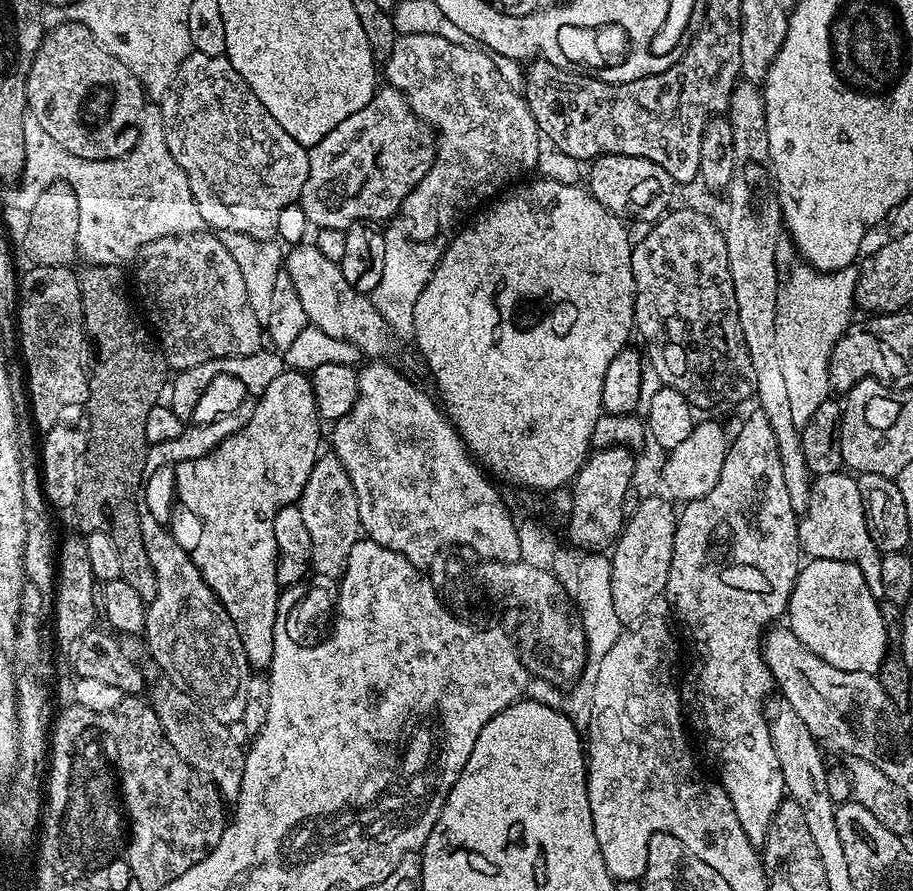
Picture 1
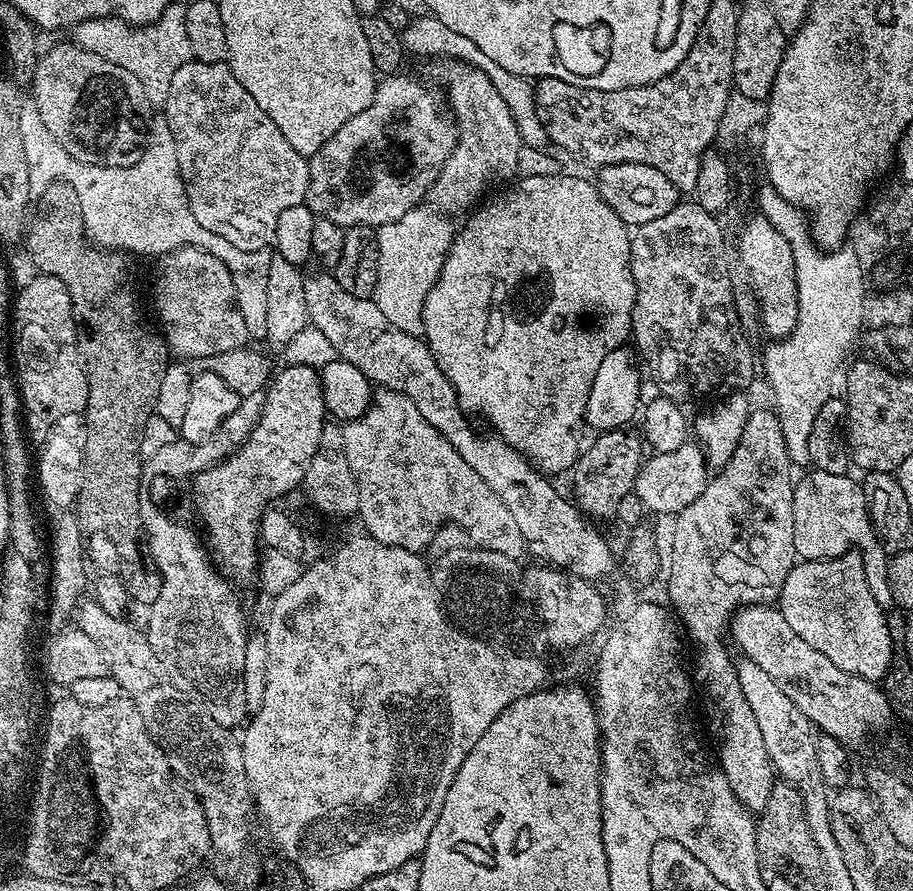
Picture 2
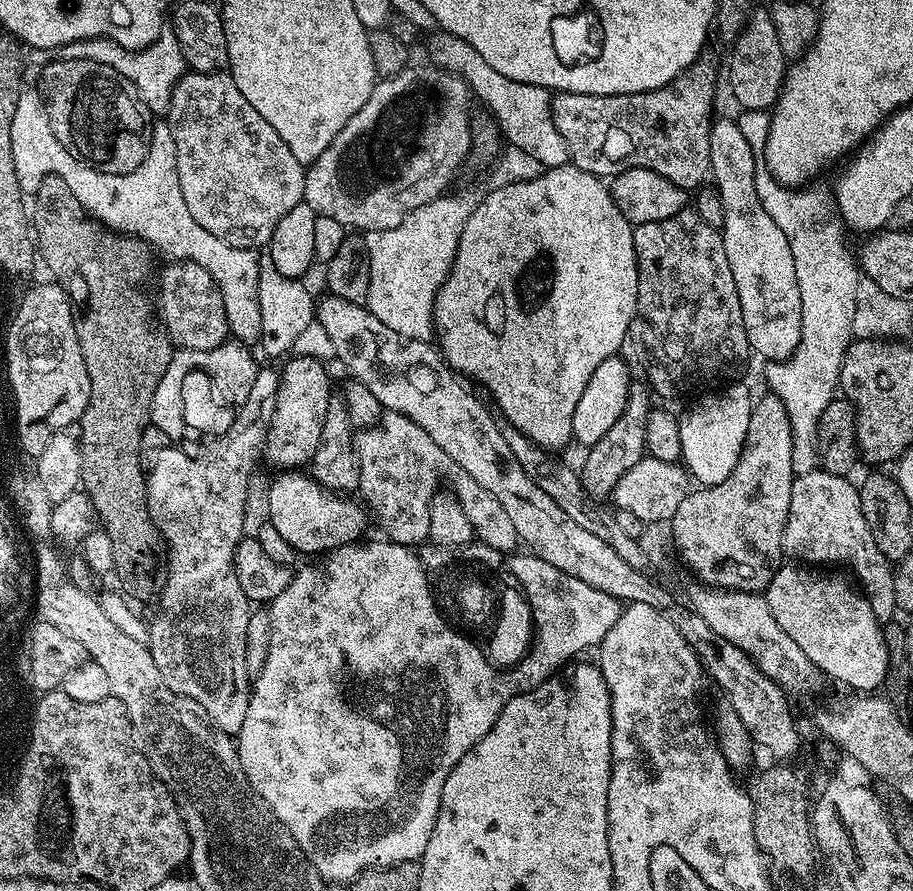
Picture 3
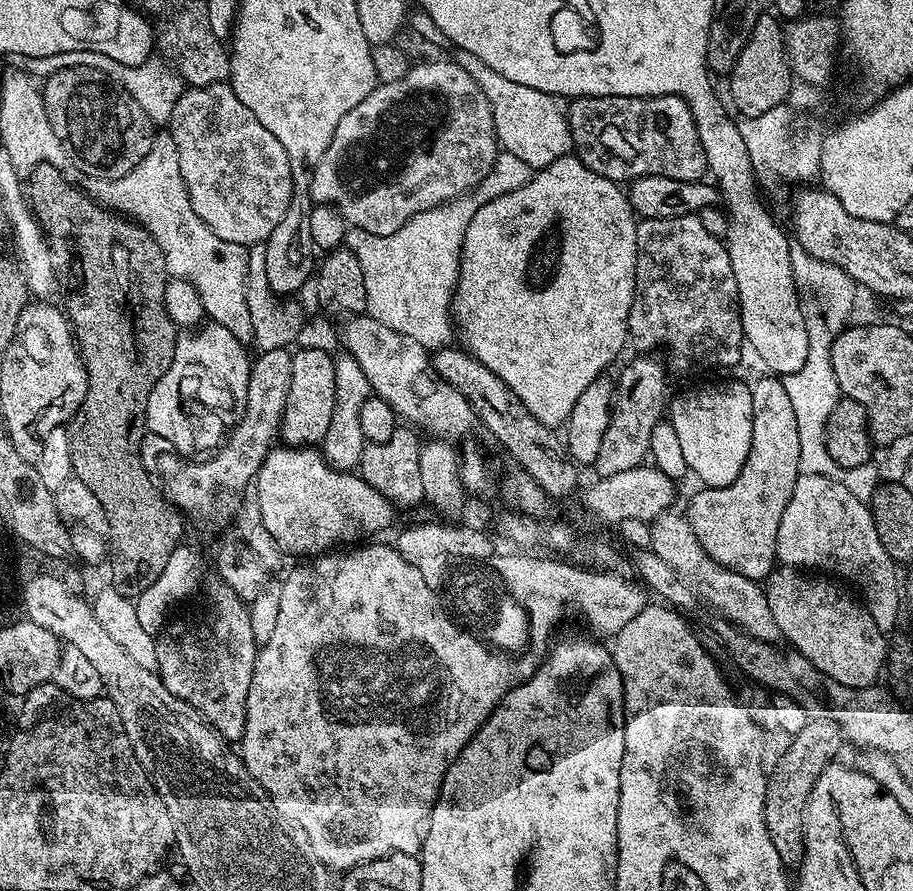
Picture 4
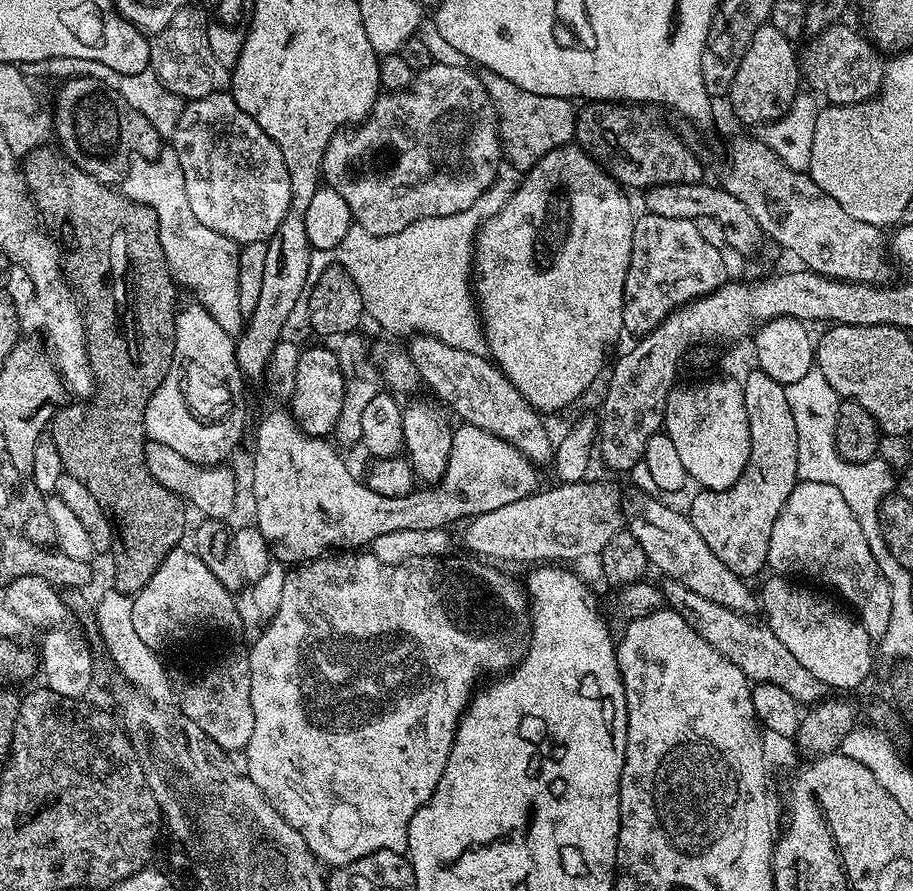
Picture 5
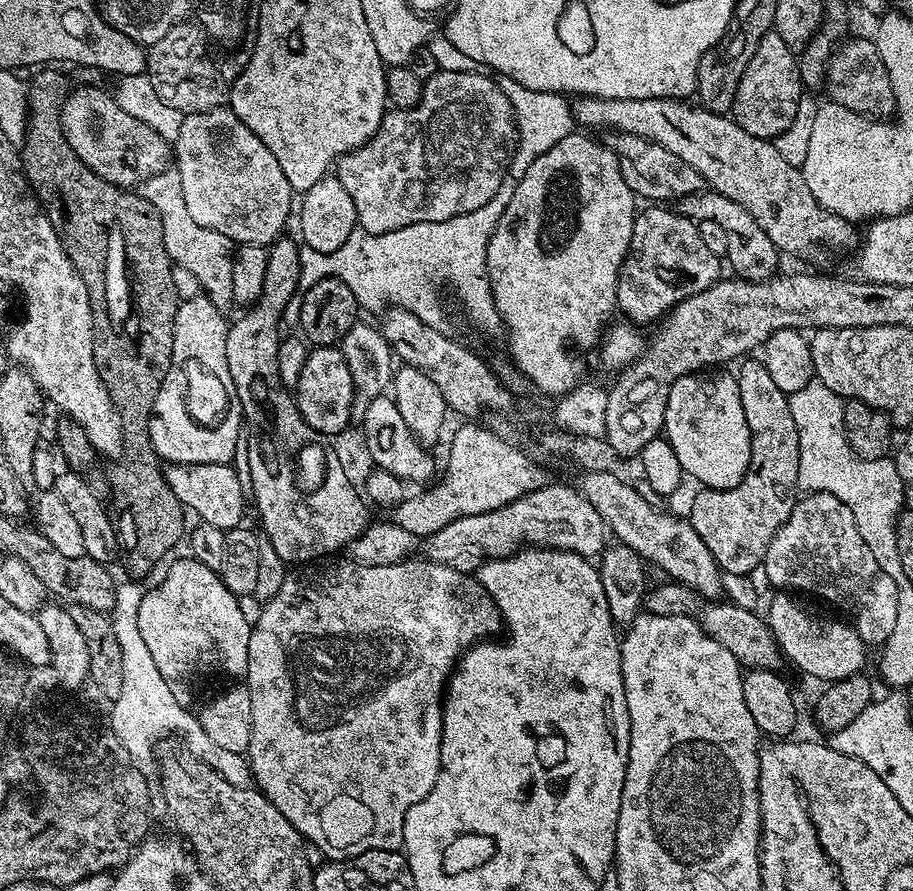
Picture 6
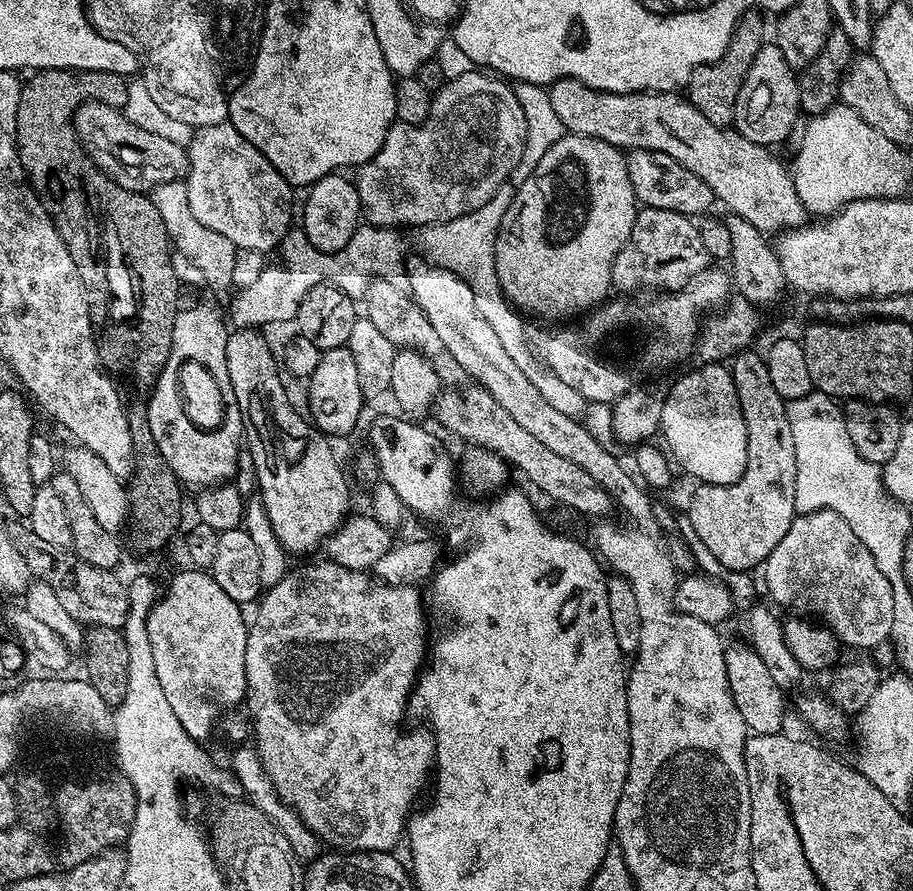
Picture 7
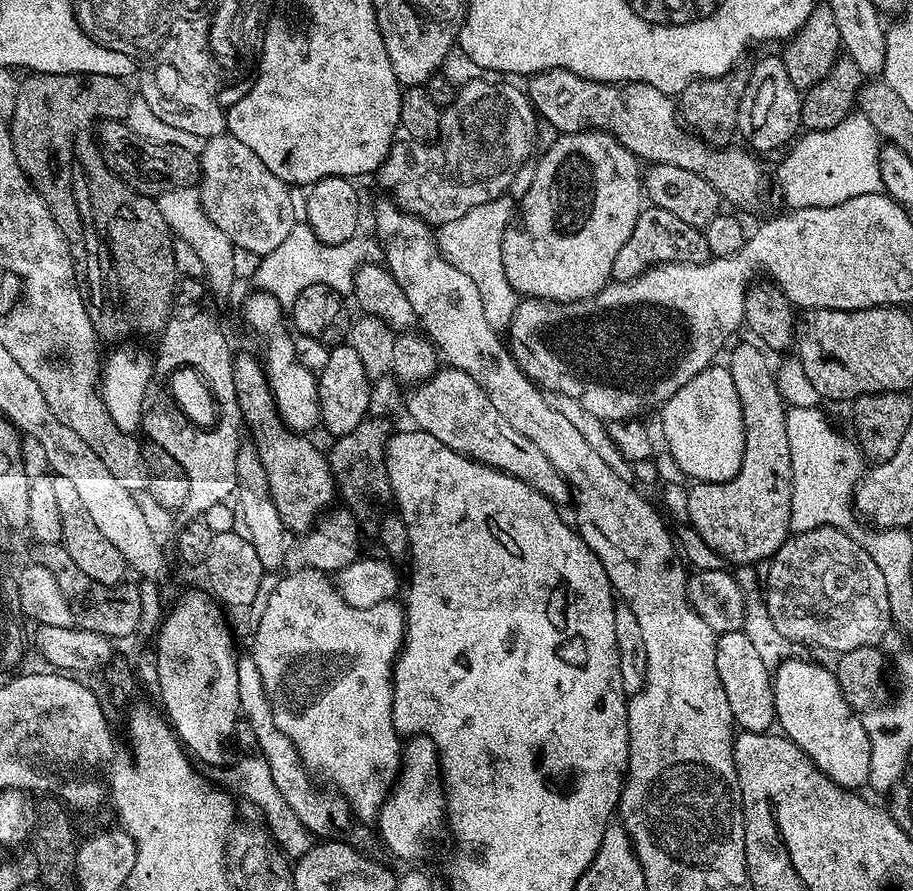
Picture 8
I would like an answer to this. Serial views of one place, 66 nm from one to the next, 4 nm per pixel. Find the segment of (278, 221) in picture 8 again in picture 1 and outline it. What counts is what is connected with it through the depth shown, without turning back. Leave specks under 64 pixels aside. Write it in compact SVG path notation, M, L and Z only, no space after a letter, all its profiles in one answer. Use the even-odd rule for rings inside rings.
M193 51L192 55L186 57L182 62L170 90L165 94L163 100L159 101L159 105L166 130L166 146L170 150L170 154L174 154L174 162L178 162L178 166L182 166L186 178L190 182L190 194L194 194L198 214L202 214L205 225L220 234L237 232L252 236L256 240L275 237L278 214L282 214L282 210L286 210L286 206L297 203L302 194L302 186L306 186L309 149L302 147L298 142L294 142L294 138L290 138L290 134L286 134L286 130L282 130L282 126L278 126L278 122L274 122L274 118L270 118L270 110L266 110L266 106L262 106L262 102L258 102L254 90L250 90L250 86L246 86L246 82L238 74L238 70L234 70L234 66L225 55L211 56Z

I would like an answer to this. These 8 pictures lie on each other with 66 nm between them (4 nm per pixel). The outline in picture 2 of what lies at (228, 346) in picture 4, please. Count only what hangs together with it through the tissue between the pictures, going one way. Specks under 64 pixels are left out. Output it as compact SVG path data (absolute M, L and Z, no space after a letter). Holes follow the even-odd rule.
M245 346L210 358L169 363L166 374L162 378L162 386L158 390L154 412L166 418L170 426L179 430L182 426L182 418L184 418L184 400L194 400L194 394L188 389L189 380L193 373L200 372L200 368L216 368L220 376L228 376L228 384L236 384L236 390L242 398L255 392L264 392L274 375L274 367L272 368L271 362L256 348L259 347Z

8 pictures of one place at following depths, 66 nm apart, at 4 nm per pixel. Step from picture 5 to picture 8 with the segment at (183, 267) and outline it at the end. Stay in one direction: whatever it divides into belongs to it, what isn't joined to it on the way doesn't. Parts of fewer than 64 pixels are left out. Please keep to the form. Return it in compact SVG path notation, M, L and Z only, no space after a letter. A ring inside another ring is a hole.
M195 187L175 188L159 193L155 197L158 210L162 210L162 218L166 218L166 226L171 230L173 237L180 240L196 255L196 260L200 263L200 268L204 271L204 276L208 279L208 288L218 295L224 296L232 287L238 284L238 279L234 274L233 253L236 245L210 222L210 214L200 201L200 193Z

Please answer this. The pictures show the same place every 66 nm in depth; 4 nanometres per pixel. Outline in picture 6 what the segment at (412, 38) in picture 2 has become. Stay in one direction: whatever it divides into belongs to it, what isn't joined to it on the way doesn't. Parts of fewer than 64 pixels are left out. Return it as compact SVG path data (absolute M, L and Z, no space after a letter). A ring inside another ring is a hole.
M497 75L495 81L496 85L502 90L502 94L510 102L512 113L516 119L517 138L512 154L510 172L513 177L519 178L522 174L526 174L526 170L530 170L530 166L534 162L538 162L538 158L542 158L542 154L546 154L546 150L550 150L550 146L558 146L558 142L562 142L562 138L573 135L574 121L572 119L572 108L567 95L558 92L530 90L526 86L522 86L522 82L514 82L514 78L510 78L509 76Z

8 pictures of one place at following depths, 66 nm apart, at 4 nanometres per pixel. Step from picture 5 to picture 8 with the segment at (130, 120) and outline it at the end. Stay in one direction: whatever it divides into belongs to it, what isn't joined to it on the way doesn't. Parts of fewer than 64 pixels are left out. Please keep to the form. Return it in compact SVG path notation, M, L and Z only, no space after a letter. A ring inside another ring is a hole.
M106 120L99 125L98 140L104 162L108 169L121 176L136 191L145 194L159 194L175 188L187 188L200 179L200 158L197 153L182 150L182 146L155 144L134 134L124 120Z

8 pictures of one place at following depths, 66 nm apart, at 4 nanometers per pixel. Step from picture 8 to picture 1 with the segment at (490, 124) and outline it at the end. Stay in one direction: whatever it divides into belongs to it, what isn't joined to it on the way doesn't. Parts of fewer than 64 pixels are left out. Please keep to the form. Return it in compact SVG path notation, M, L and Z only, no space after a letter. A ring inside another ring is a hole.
M384 86L377 91L358 114L350 114L346 122L334 126L322 142L308 153L308 177L298 201L313 229L349 228L361 222L385 222L400 211L402 202L422 182L426 170L436 157L436 136L427 124L423 124L409 106L407 98L398 90Z

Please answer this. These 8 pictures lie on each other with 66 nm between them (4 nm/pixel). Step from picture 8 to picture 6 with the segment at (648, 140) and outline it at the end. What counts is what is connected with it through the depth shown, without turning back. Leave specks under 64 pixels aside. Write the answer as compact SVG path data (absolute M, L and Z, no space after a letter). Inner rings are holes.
M576 96L571 101L572 119L581 129L608 128L612 132L625 132L654 141L658 146L678 154L686 166L694 166L702 174L711 191L738 202L742 210L750 210L754 222L766 230L770 242L781 253L808 252L811 248L833 248L840 252L852 240L853 221L826 210L810 194L803 171L786 162L778 154L772 140L763 140L746 134L735 119L719 112L710 112L683 99L666 98L598 98Z

